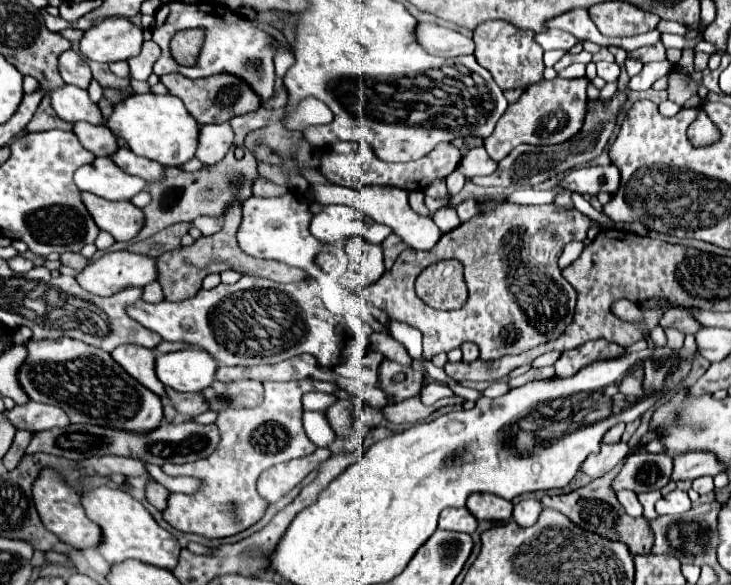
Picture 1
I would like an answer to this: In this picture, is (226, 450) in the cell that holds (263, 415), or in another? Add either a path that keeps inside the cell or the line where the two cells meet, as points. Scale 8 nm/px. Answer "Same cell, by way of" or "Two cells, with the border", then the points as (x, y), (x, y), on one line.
Same cell, by way of (231, 434)

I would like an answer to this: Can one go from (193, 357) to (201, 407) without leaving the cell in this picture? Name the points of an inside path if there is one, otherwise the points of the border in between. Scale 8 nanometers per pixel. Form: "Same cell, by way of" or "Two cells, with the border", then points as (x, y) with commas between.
Two cells, with the border (166, 388), (171, 388), (175, 391), (186, 393), (202, 392)

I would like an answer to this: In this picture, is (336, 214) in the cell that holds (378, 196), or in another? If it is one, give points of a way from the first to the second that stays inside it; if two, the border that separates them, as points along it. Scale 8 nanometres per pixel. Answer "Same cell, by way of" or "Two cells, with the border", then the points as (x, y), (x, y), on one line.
Two cells, with the border (325, 205), (350, 205), (357, 209), (357, 211), (360, 211), (360, 213), (364, 213), (370, 220), (388, 225), (393, 229), (393, 234)

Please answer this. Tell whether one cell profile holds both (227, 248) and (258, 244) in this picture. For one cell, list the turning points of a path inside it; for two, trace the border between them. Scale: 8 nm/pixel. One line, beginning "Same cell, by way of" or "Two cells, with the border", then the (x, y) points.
Two cells, with the border (241, 205), (242, 219), (236, 234), (239, 247), (251, 257), (282, 261), (287, 265), (303, 269), (303, 271), (307, 272), (308, 276)

